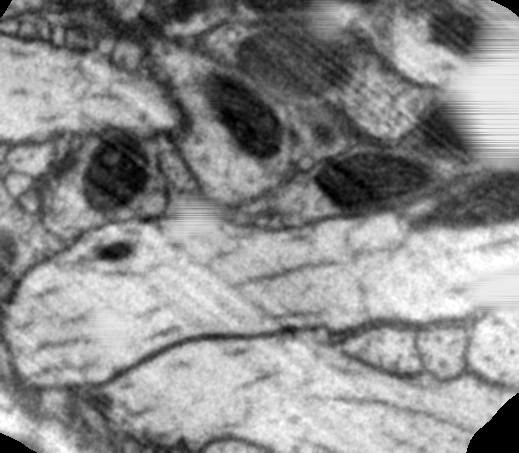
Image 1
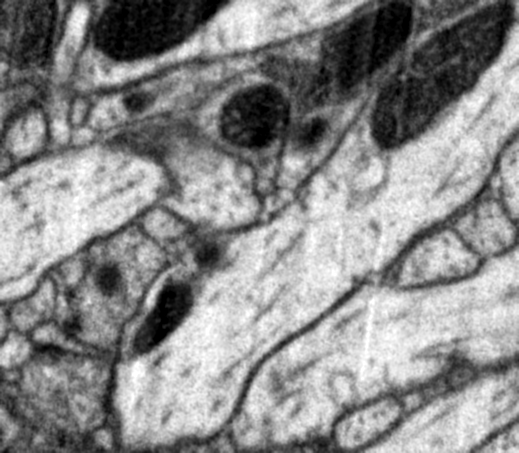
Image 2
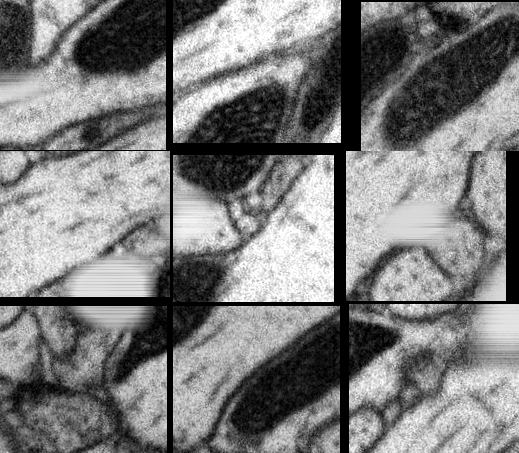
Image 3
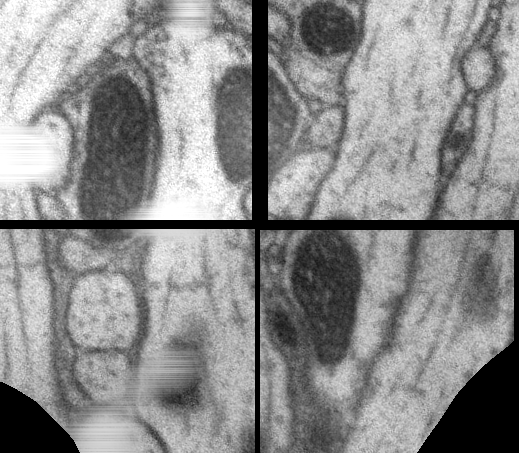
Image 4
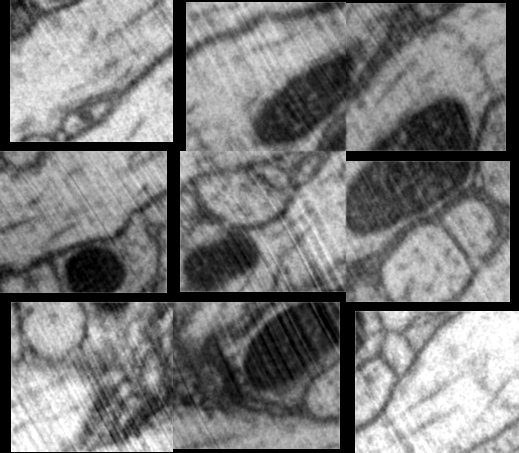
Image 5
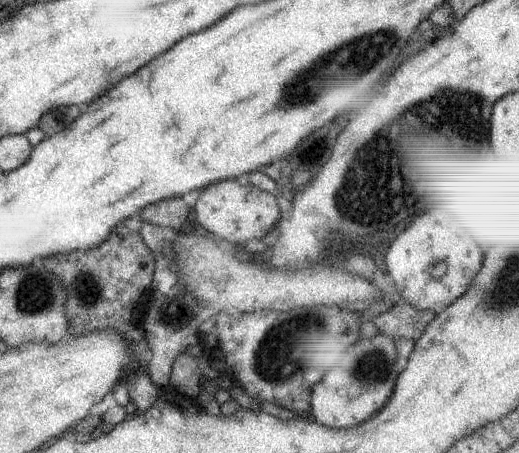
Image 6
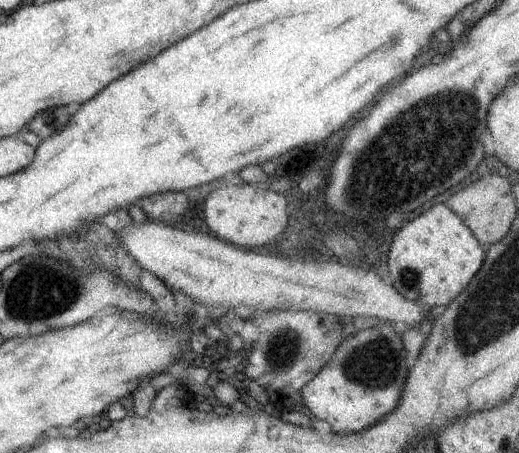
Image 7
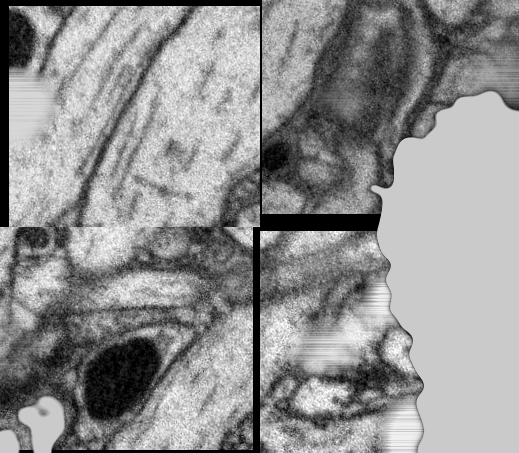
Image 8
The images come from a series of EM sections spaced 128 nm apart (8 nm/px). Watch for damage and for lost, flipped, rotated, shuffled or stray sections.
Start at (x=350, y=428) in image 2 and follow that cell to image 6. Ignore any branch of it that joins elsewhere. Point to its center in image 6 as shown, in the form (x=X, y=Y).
(x=354, y=389)

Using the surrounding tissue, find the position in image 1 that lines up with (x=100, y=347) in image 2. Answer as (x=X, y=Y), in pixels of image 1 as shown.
(x=60, y=239)

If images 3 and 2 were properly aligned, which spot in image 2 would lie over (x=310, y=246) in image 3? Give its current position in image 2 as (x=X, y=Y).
(x=339, y=218)

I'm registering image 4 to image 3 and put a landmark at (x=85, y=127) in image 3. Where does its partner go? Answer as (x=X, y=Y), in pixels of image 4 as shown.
(x=453, y=161)

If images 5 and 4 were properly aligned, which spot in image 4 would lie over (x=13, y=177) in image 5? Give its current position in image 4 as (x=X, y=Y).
(x=467, y=33)

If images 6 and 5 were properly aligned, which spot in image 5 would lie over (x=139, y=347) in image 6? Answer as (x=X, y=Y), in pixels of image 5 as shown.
(x=157, y=344)

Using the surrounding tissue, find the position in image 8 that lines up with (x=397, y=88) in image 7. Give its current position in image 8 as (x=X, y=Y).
(x=336, y=29)

